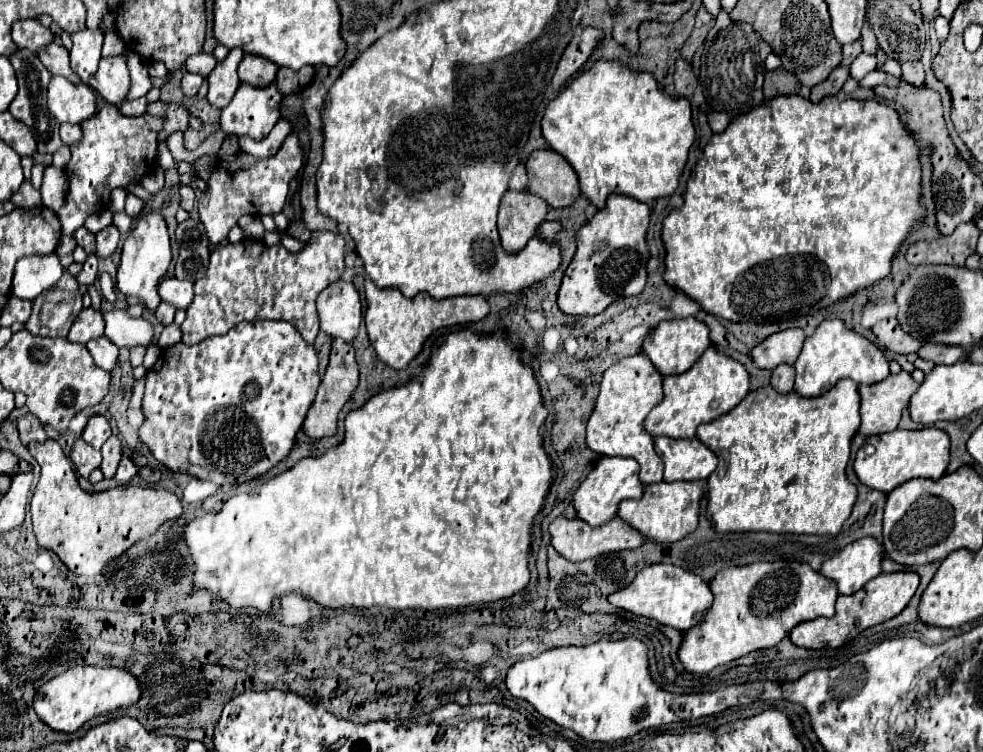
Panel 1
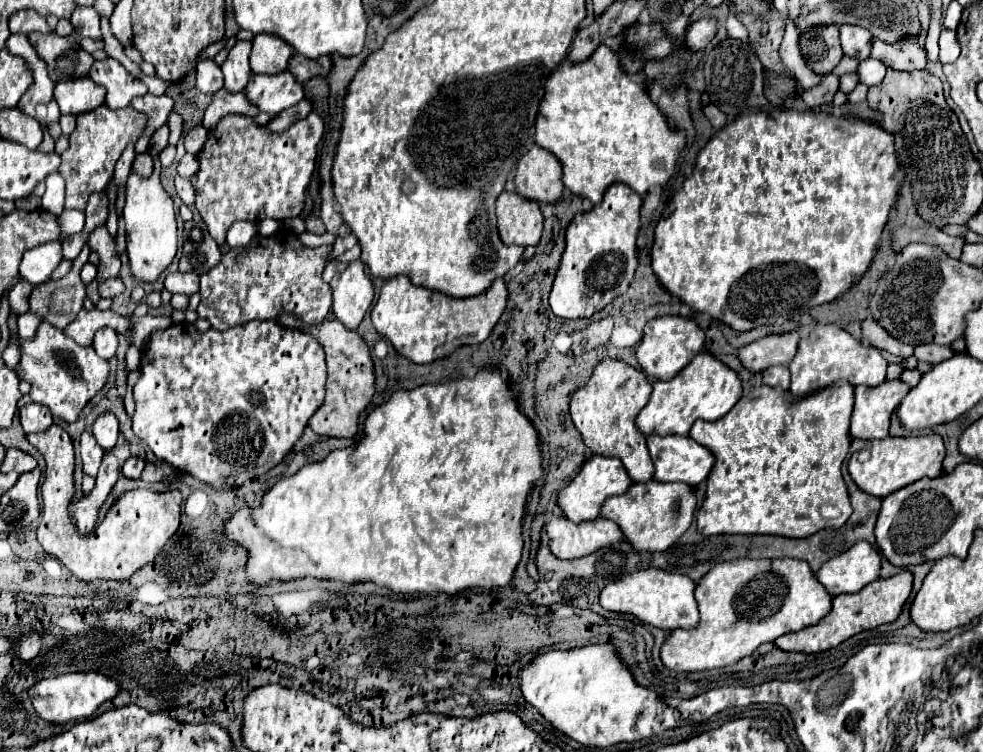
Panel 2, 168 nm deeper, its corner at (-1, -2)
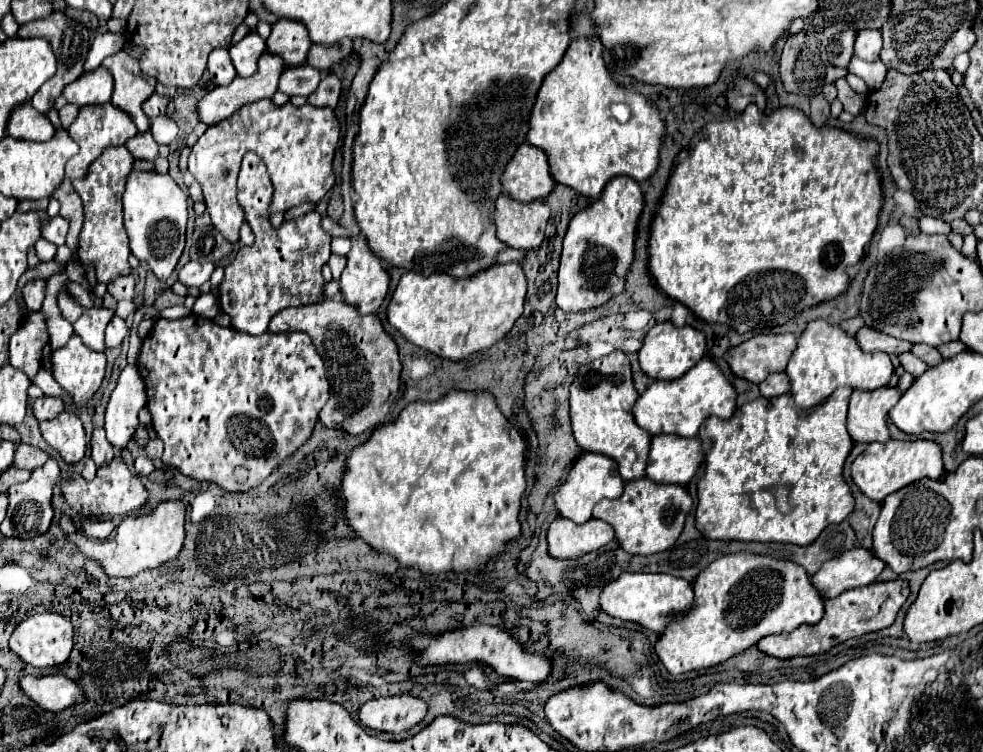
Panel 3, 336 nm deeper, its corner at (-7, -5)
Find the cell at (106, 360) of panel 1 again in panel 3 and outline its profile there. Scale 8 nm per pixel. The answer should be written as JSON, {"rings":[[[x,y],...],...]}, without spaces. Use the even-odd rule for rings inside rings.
{"rings":[[[113,316],[111,322],[107,324],[107,330],[105,330],[105,344],[107,344],[107,348],[117,348],[117,346],[121,346],[125,334],[127,334],[127,324],[125,324],[125,320],[121,320],[119,316]]]}

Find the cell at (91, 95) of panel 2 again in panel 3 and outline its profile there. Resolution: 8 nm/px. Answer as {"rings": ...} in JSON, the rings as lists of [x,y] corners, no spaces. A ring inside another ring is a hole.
{"rings":[[[99,66],[93,72],[83,72],[79,80],[73,80],[63,90],[63,96],[67,102],[77,106],[89,106],[89,104],[105,104],[111,100],[113,94],[113,80],[111,72],[107,68]]]}

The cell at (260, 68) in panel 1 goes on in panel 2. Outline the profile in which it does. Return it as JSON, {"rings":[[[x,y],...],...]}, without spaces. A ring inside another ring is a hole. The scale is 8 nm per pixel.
{"rings":[[[257,35],[253,39],[251,51],[251,71],[253,73],[267,73],[275,75],[287,69],[287,61],[293,55],[293,49],[285,45],[279,37],[271,35]]]}

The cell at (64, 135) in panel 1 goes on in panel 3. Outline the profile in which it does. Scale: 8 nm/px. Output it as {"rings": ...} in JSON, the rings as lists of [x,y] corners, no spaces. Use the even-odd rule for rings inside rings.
{"rings":[[[65,104],[61,110],[59,110],[59,120],[61,120],[61,126],[63,128],[69,128],[73,124],[73,120],[77,118],[79,114],[79,108],[75,108],[75,104]]]}

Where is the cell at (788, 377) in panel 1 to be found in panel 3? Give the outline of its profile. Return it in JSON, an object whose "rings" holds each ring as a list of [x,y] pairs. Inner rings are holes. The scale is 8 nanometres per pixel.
{"rings":[[[777,372],[777,374],[769,374],[761,384],[759,384],[759,392],[765,398],[773,398],[773,396],[781,396],[789,392],[789,382],[785,372]]]}

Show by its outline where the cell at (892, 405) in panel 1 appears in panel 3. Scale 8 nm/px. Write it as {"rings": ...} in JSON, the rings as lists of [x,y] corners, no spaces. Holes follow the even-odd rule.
{"rings":[[[883,386],[879,390],[853,390],[849,402],[847,430],[855,442],[887,442],[887,412],[899,402],[897,388]]]}

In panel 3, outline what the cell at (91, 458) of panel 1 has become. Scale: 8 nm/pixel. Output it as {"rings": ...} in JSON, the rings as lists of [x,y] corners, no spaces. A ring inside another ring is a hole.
{"rings":[[[95,428],[93,436],[91,436],[91,458],[95,460],[97,466],[111,462],[115,458],[115,448],[109,444],[109,440],[105,438],[105,428]]]}

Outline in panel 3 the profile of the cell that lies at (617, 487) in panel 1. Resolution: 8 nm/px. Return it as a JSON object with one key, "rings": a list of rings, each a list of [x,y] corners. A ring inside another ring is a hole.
{"rings":[[[583,452],[569,468],[567,480],[555,490],[553,500],[555,500],[555,506],[563,518],[573,520],[575,524],[583,524],[591,518],[593,506],[597,502],[601,502],[603,498],[617,498],[621,492],[623,492],[623,480],[617,472],[617,464],[603,454]]]}

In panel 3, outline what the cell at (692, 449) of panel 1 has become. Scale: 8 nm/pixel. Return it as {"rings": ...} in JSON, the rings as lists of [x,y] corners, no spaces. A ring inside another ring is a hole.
{"rings":[[[653,436],[647,460],[647,478],[659,484],[685,486],[703,460],[697,438]]]}

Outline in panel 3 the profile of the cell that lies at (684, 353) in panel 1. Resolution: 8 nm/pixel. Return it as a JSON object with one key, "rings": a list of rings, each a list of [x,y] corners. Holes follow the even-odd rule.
{"rings":[[[659,322],[647,332],[643,340],[643,346],[639,350],[639,364],[641,364],[641,370],[655,380],[677,380],[687,370],[691,370],[703,356],[705,356],[703,332],[691,326],[677,328],[671,322]]]}

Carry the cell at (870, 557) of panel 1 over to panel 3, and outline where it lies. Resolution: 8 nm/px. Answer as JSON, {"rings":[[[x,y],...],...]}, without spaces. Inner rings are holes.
{"rings":[[[851,548],[835,560],[827,560],[815,576],[811,576],[813,588],[827,600],[843,594],[849,588],[861,588],[871,584],[885,564],[865,548]]]}

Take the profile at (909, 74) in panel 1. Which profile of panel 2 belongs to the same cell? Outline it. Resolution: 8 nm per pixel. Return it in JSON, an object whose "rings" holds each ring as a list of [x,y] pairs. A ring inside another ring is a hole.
{"rings":[[[873,39],[871,57],[885,63],[885,67],[889,69],[899,71],[925,69],[925,49],[917,45],[917,39],[905,39],[905,43],[897,45],[887,45],[883,41]]]}

